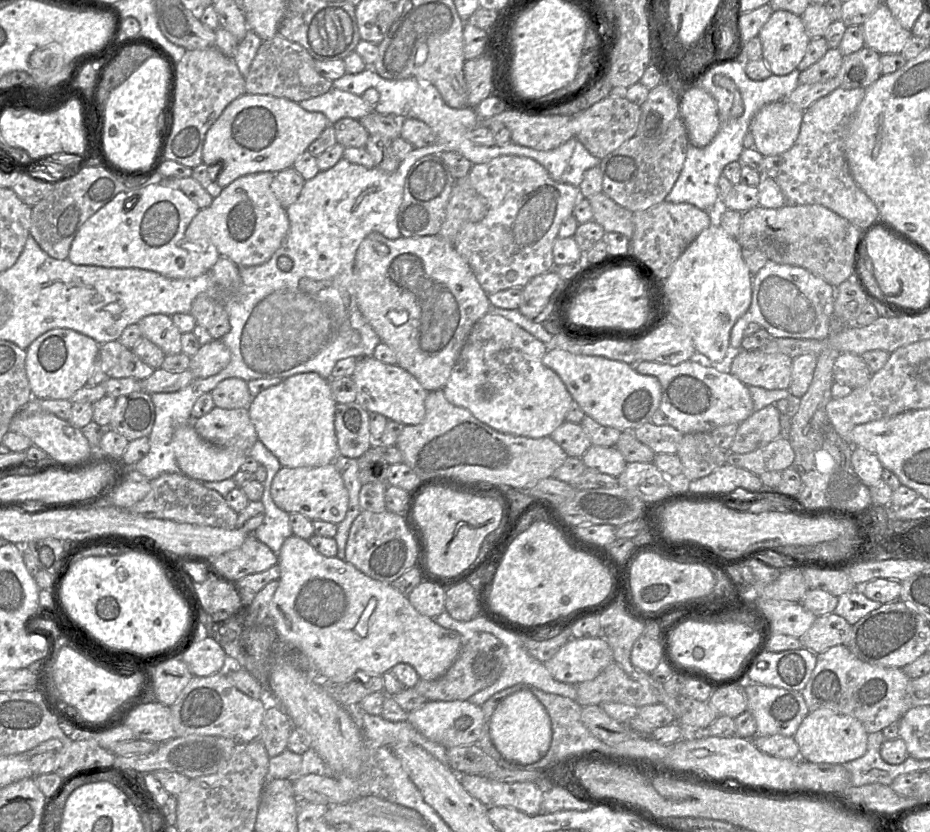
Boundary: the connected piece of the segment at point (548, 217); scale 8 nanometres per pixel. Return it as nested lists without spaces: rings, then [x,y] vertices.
[[[499,156],[489,162],[472,165],[468,178],[476,191],[488,202],[486,216],[479,222],[467,223],[458,233],[454,247],[471,267],[487,295],[517,287],[554,268],[553,245],[562,222],[572,215],[580,199],[579,187],[553,180],[547,170],[531,158]]]

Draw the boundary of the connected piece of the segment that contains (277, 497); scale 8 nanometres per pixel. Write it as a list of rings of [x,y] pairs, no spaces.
[[[336,466],[281,467],[274,476],[271,496],[275,504],[287,513],[300,513],[310,519],[339,524],[346,516],[349,494]]]

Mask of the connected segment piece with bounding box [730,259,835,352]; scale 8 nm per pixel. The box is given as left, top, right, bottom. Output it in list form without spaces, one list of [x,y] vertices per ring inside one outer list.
[[[768,260],[764,267],[762,267],[757,274],[753,276],[752,279],[752,300],[751,305],[747,312],[742,315],[734,324],[731,333],[730,333],[730,348],[731,352],[739,351],[741,349],[741,343],[744,338],[744,330],[745,328],[751,323],[755,322],[761,326],[761,328],[766,329],[771,337],[773,338],[795,338],[795,339],[815,339],[815,340],[822,340],[827,338],[830,335],[830,319],[833,314],[833,304],[835,299],[835,287],[830,285],[824,279],[816,276],[812,272],[808,271],[807,269],[799,266],[788,265],[788,264],[779,264],[772,260]]]

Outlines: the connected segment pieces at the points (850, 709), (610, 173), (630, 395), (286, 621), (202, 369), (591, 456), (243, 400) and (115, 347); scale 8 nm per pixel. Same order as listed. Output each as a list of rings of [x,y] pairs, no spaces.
[[[839,644],[817,654],[816,666],[801,693],[809,712],[828,709],[852,716],[858,719],[870,734],[899,722],[913,707],[906,692],[909,681],[903,669],[869,664],[853,655],[846,645]]]
[[[680,117],[672,121],[658,144],[648,144],[635,135],[601,160],[599,167],[602,172],[602,192],[615,203],[632,213],[646,210],[663,202],[680,175],[688,147],[689,137],[687,129]]]
[[[549,348],[542,363],[560,377],[585,415],[603,426],[621,432],[634,431],[651,422],[660,405],[659,380],[654,376],[639,374],[630,364],[601,356],[576,355],[558,348]]]
[[[296,535],[288,537],[278,553],[278,565],[280,567],[279,586],[269,604],[269,616],[274,622],[274,630],[287,644],[299,648],[312,662],[317,673],[325,676],[333,683],[345,682],[357,672],[383,675],[385,672],[391,671],[398,663],[411,665],[416,670],[420,679],[431,681],[443,676],[460,654],[463,637],[458,632],[444,628],[437,624],[434,618],[419,613],[411,605],[407,596],[395,589],[391,583],[384,583],[367,576],[345,559],[339,559],[337,556],[326,557],[320,554],[310,545],[308,540],[302,539]]]
[[[213,339],[200,346],[190,357],[189,369],[195,379],[214,376],[222,371],[230,361],[230,351],[221,340]]]
[[[591,445],[581,457],[588,469],[618,477],[626,468],[626,461],[616,446],[603,447]]]
[[[227,378],[219,382],[210,393],[214,405],[222,409],[247,408],[253,397],[247,382],[240,378]]]
[[[119,341],[100,344],[98,352],[107,378],[134,378],[141,381],[151,376],[155,370]]]

